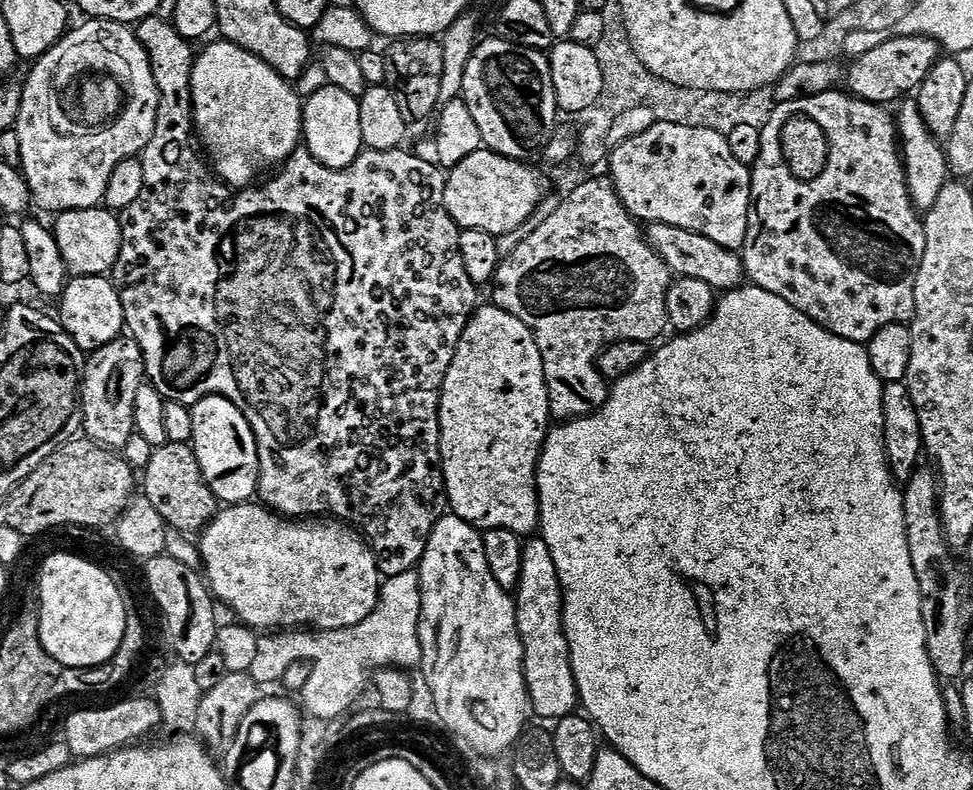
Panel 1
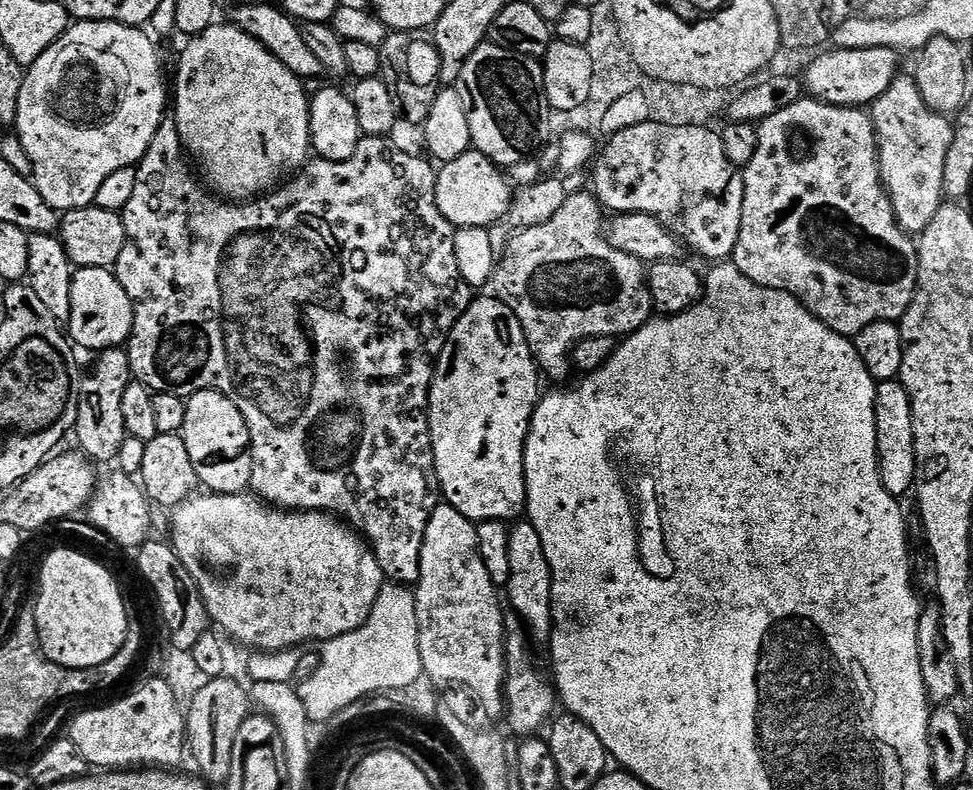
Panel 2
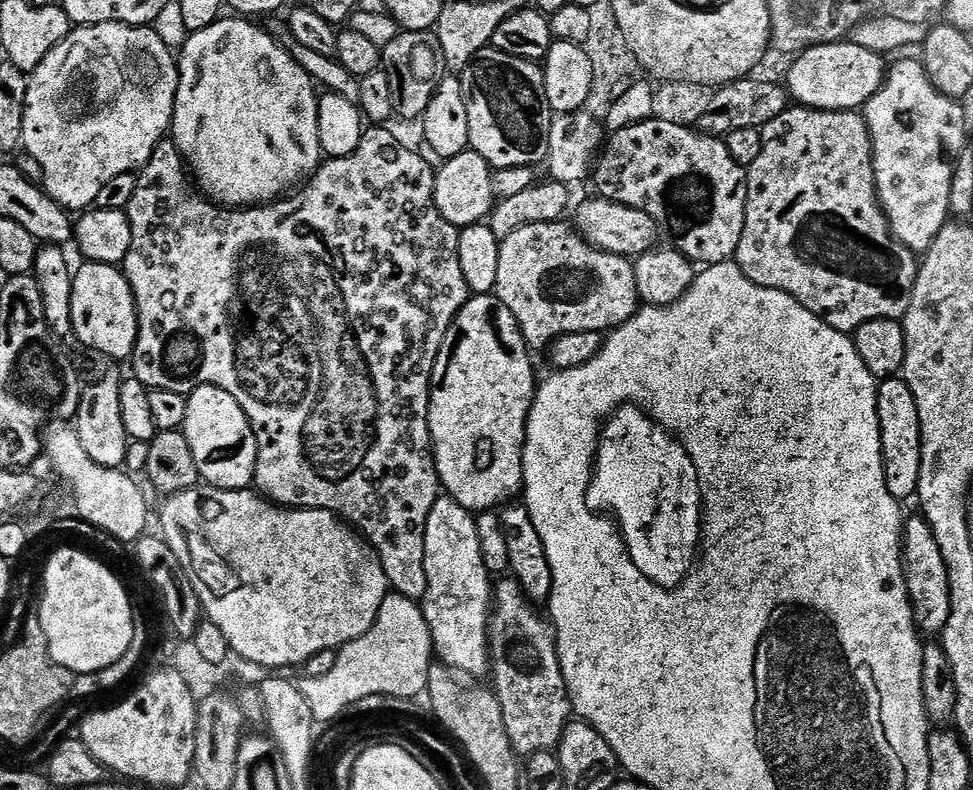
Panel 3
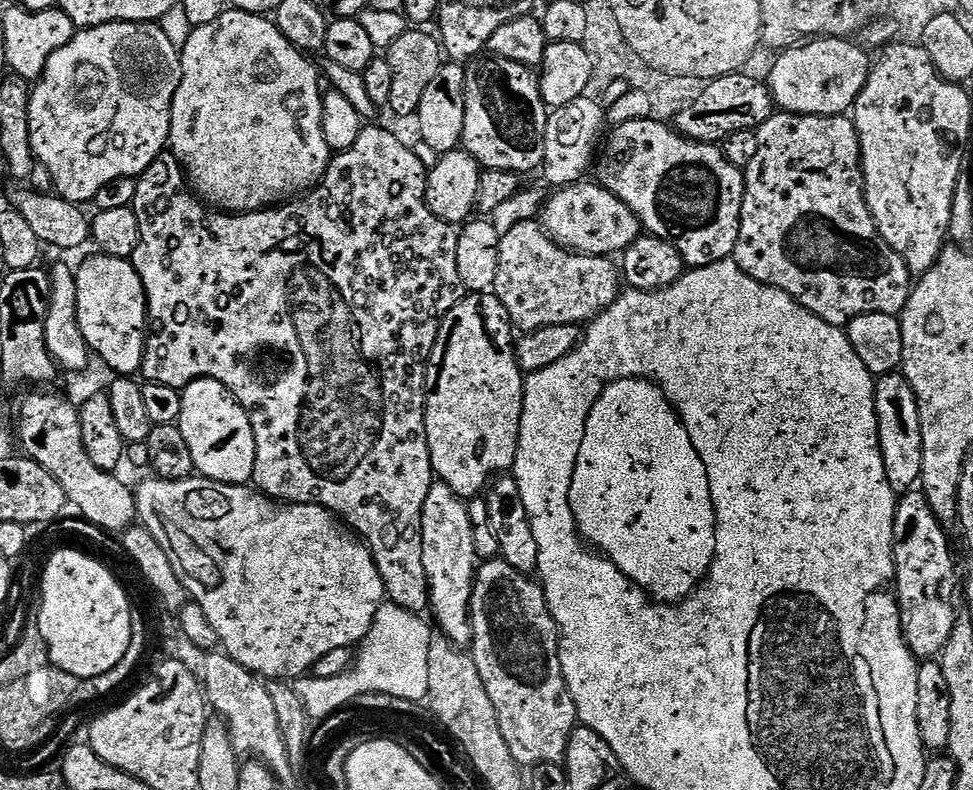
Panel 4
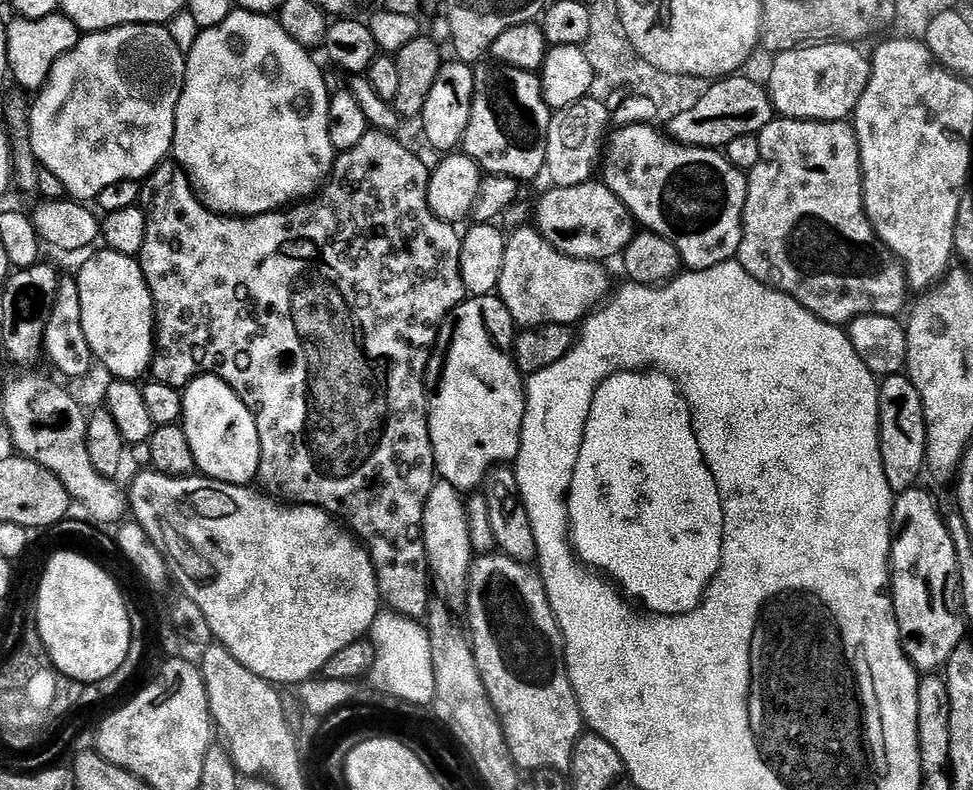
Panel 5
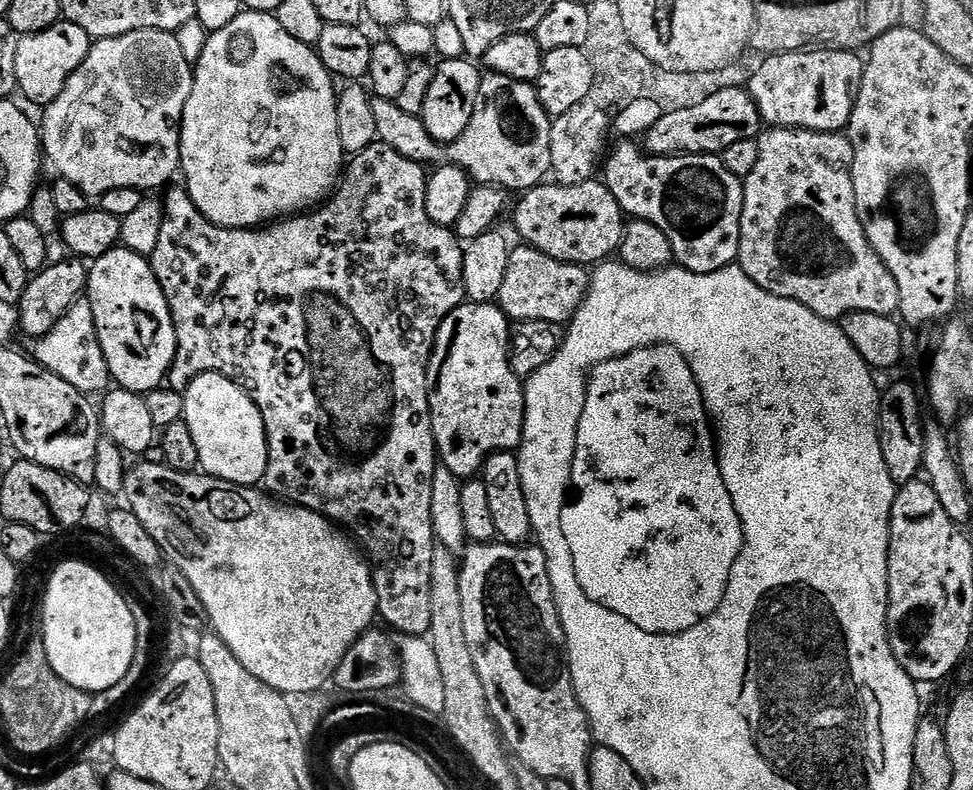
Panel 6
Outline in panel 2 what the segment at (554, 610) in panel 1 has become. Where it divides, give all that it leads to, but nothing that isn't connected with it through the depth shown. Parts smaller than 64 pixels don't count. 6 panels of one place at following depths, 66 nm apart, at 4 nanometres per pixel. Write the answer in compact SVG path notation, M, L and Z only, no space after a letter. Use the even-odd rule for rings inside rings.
M516 522L511 525L510 538L510 578L506 585L508 600L515 615L524 625L527 635L537 645L547 645L552 639L552 571L546 562L546 550L542 550L542 538L530 522Z

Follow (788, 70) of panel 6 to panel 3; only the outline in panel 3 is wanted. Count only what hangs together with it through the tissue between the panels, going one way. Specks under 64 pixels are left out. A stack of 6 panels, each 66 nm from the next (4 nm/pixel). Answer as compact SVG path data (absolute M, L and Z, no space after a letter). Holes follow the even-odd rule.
M851 42L819 44L817 48L807 48L792 60L790 70L786 74L786 87L789 97L797 105L805 108L817 108L823 112L851 112L863 109L868 99L884 85L886 75L885 57L874 50L866 50L863 46Z

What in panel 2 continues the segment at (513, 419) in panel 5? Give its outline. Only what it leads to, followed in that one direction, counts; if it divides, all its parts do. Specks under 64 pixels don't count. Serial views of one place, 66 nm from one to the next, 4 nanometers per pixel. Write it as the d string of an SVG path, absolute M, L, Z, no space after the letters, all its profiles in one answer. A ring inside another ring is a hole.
M484 295L488 296L481 300L480 297L473 299L462 318L458 318L436 361L432 389L428 391L428 425L432 431L436 477L440 480L440 490L446 503L473 522L512 522L526 512L528 487L524 477L524 447L532 415L542 399L542 372L514 310L497 300L495 295Z

